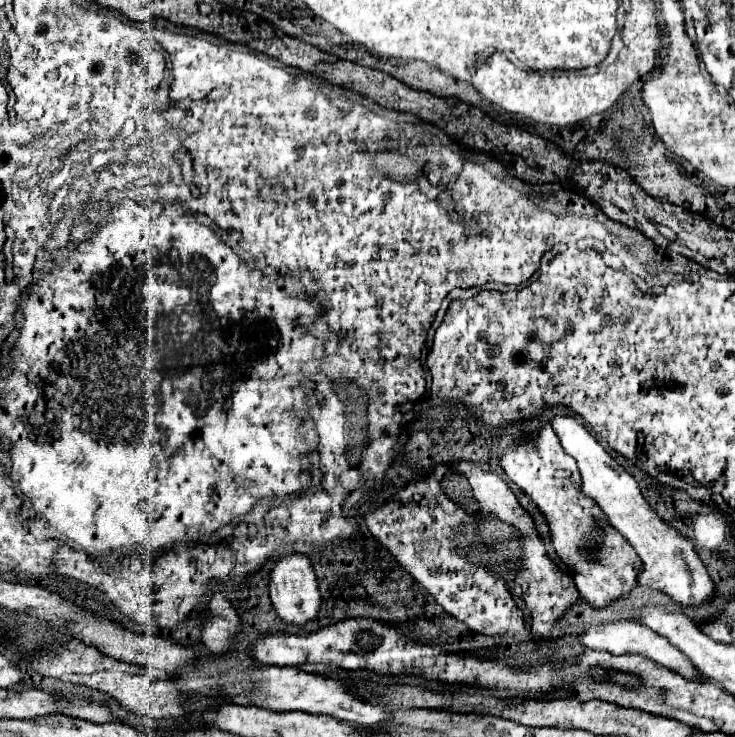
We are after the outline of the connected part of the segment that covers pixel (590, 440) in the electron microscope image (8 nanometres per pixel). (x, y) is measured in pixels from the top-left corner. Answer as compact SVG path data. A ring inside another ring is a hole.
M553 414L549 418L551 428L561 440L561 448L577 460L577 468L581 474L581 494L589 496L597 502L597 506L605 512L611 526L615 526L635 548L641 568L639 582L661 590L673 598L677 604L701 604L713 596L713 580L709 578L705 566L695 554L693 542L685 536L677 534L669 528L643 500L637 480L613 458L589 432L583 424L579 424L573 416Z

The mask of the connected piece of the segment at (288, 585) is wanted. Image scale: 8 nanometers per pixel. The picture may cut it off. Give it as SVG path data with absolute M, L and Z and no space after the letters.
M283 554L269 572L269 596L277 614L291 624L305 624L313 620L321 606L321 596L317 588L315 570L309 556L305 554Z

